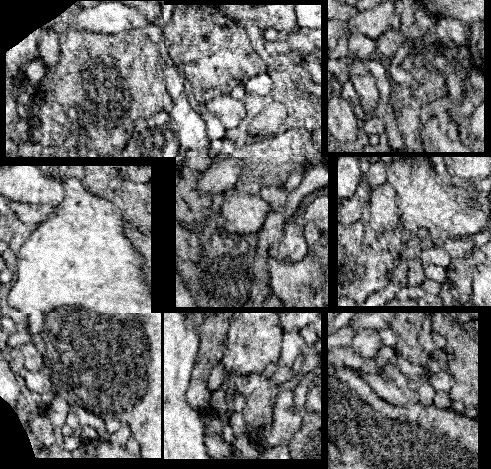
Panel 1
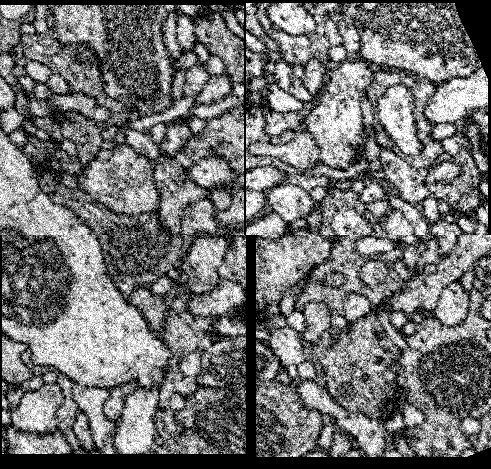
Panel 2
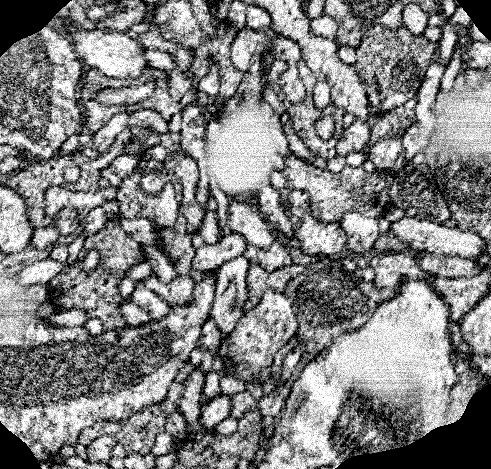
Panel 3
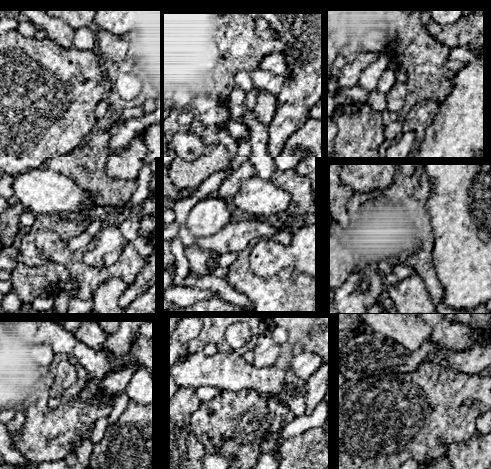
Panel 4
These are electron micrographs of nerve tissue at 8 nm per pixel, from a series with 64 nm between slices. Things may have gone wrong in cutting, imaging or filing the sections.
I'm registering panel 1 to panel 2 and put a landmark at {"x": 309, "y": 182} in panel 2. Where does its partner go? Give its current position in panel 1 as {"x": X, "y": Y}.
{"x": 367, "y": 177}

